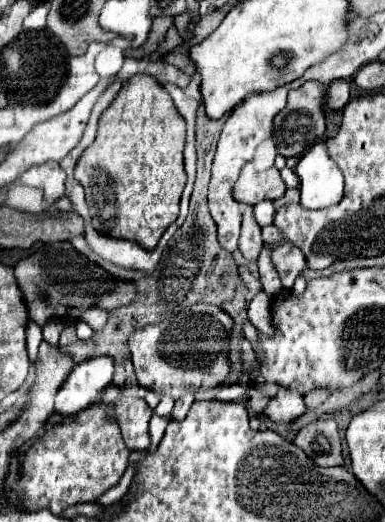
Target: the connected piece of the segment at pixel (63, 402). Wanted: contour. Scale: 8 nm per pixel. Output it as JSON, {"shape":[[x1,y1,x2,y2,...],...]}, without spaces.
{"shape":[[99,355,75,363,55,395,55,411,61,415,75,415,81,407,89,407,89,403,101,393,101,387,113,381,113,375,115,359,111,355]]}

